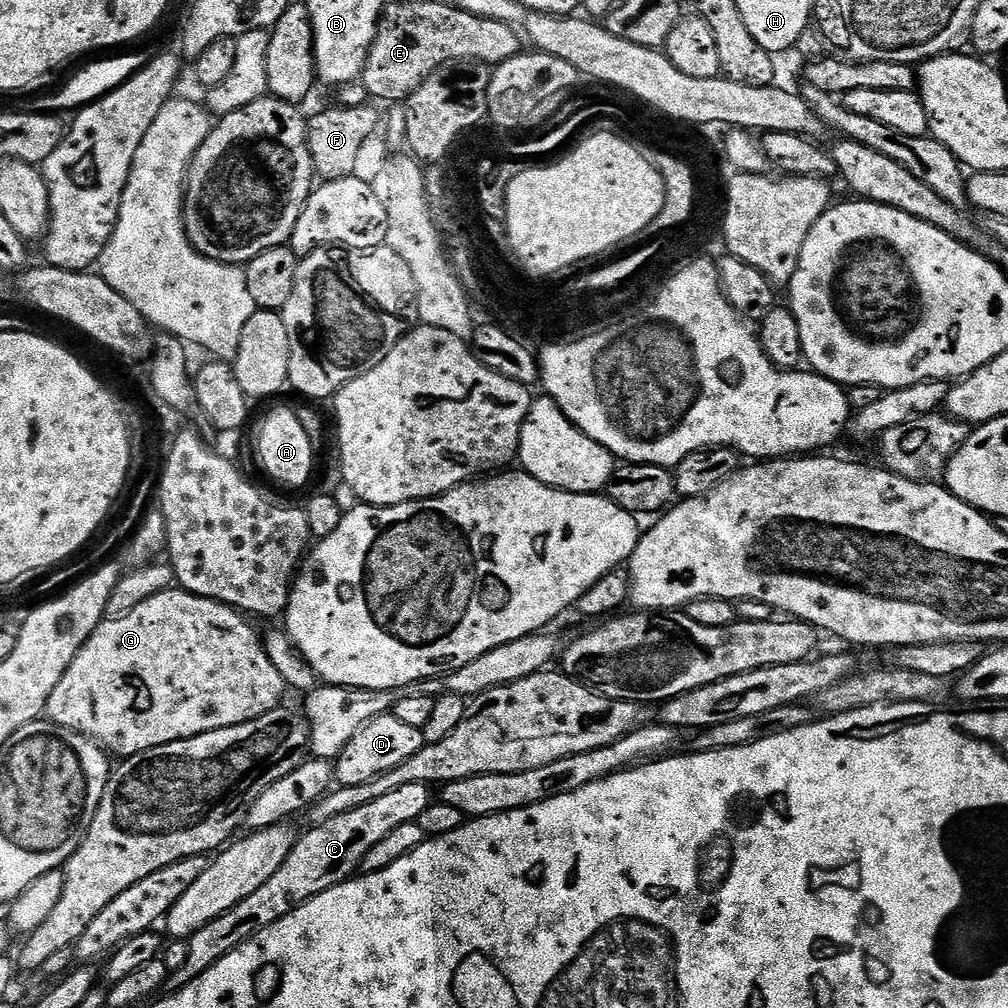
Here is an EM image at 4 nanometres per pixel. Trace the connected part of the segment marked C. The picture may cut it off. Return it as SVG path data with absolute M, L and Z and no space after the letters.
M410 782L410 786L402 786L398 790L390 790L390 794L382 794L382 798L374 798L374 802L366 802L366 806L358 806L358 810L346 810L346 814L338 814L338 818L330 818L330 822L311 825L308 833L297 839L290 850L286 862L278 866L274 878L270 878L250 898L242 898L238 906L230 906L226 914L218 914L202 930L189 936L190 958L179 970L171 973L166 985L168 992L182 990L194 978L206 974L214 962L218 962L230 950L234 950L244 940L249 940L256 932L266 926L278 922L286 914L290 914L299 904L314 899L318 894L338 886L343 880L351 880L357 875L362 858L366 858L366 850L377 844L390 830L403 824L414 824L422 810L434 803L434 792L427 784Z

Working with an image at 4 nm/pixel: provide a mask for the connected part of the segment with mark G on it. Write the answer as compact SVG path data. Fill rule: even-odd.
M173 586L167 588L165 592L154 594L154 598L146 598L142 606L134 606L130 614L101 620L100 625L93 630L92 637L74 654L74 662L70 662L66 674L62 674L62 682L54 686L54 694L50 694L48 699L47 719L72 732L81 732L89 740L95 740L105 752L113 757L127 758L163 744L194 738L198 734L206 734L210 730L218 730L226 726L238 726L242 722L250 722L255 716L270 714L270 710L281 707L283 700L280 699L283 698L284 692L286 693L286 685L282 674L278 674L274 662L270 662L266 654L261 633L259 631L256 633L256 628L251 623L255 624L245 613L230 605L205 596L195 596L192 592L185 592L179 586Z

